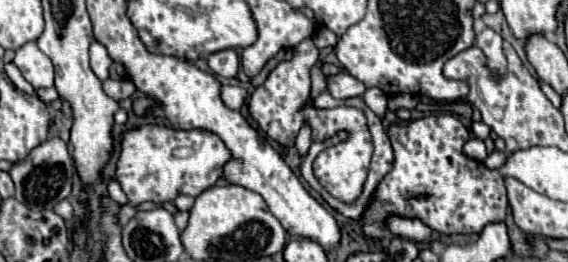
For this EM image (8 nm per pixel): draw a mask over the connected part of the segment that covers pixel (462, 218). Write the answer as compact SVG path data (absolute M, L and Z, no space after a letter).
M430 115L418 121L410 121L406 125L390 125L388 129L392 147L394 147L394 167L382 179L374 193L374 201L362 217L362 227L368 237L378 239L384 231L384 219L392 213L404 217L418 217L434 231L450 235L450 233L480 233L488 223L500 223L508 211L508 197L504 187L504 175L500 171L486 169L480 161L470 159L462 153L462 143L470 139L468 129L452 115Z

